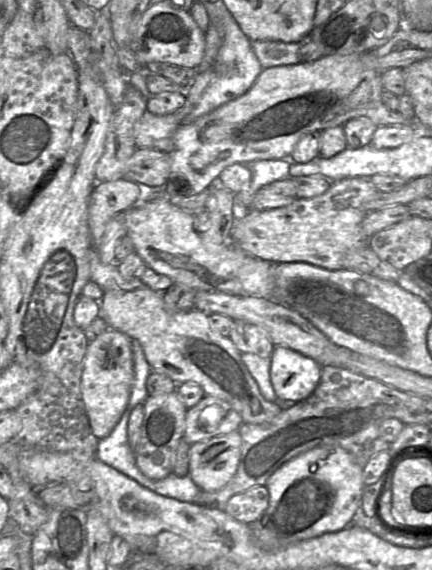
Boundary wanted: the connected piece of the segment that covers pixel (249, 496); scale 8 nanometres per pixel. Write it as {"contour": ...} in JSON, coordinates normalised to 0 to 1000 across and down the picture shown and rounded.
{"contour":[[[600,851],[537,870],[519,896],[551,914],[581,919],[611,900],[620,886],[623,861],[616,851]]]}

